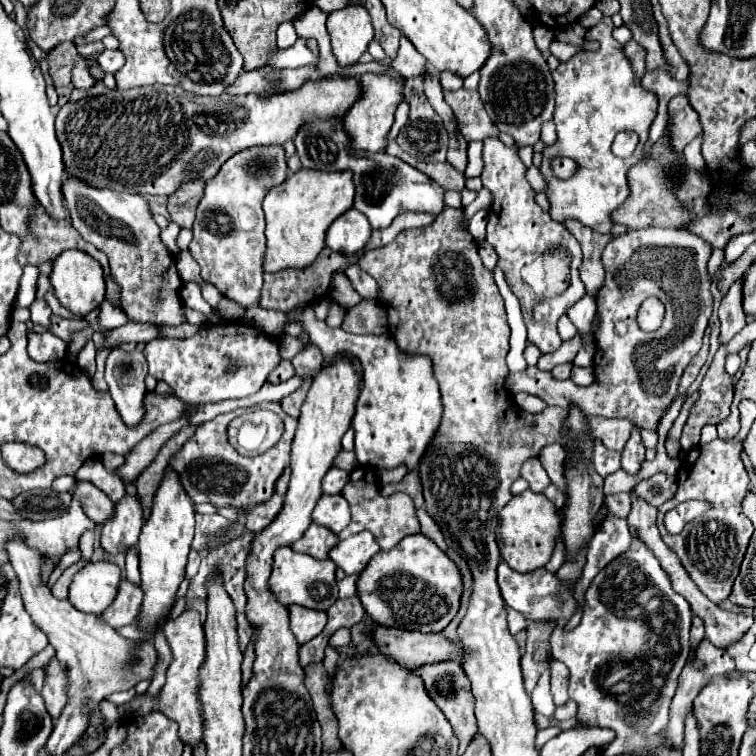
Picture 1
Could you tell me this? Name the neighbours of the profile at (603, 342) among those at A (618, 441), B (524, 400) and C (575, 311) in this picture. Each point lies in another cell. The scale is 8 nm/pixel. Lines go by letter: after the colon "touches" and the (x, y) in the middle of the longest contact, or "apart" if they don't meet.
A: touches (612, 417)
B: touches (532, 395)
C: touches (596, 306)

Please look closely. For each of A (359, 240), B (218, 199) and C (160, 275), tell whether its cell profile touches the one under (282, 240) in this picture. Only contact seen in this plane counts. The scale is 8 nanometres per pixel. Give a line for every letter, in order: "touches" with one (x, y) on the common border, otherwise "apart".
A: touches (332, 222)
B: touches (264, 220)
C: apart

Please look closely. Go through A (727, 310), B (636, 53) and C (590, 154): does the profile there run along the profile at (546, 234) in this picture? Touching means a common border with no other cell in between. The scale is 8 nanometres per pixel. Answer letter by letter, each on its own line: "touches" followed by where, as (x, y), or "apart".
A: apart
B: apart
C: touches (553, 219)

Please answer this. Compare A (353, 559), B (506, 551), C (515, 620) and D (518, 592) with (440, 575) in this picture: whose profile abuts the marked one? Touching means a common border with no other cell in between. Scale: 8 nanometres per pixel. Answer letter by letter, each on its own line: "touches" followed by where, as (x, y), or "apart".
A: touches (369, 560)
B: apart
C: apart
D: apart

